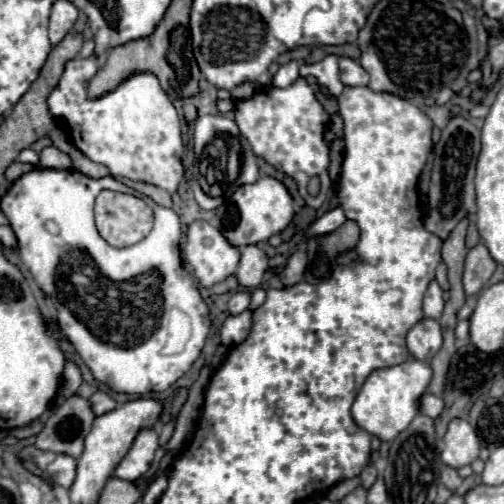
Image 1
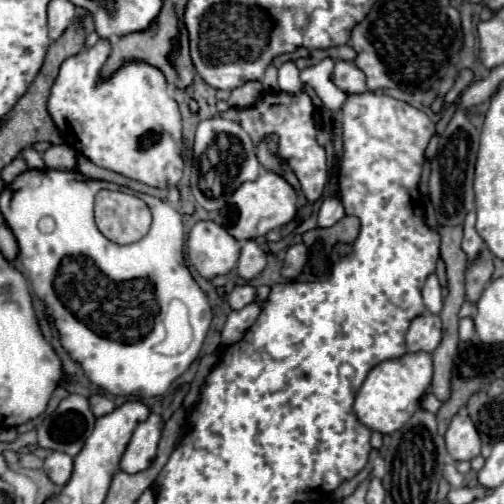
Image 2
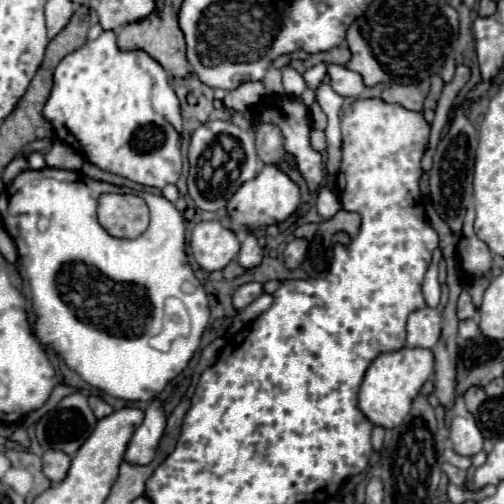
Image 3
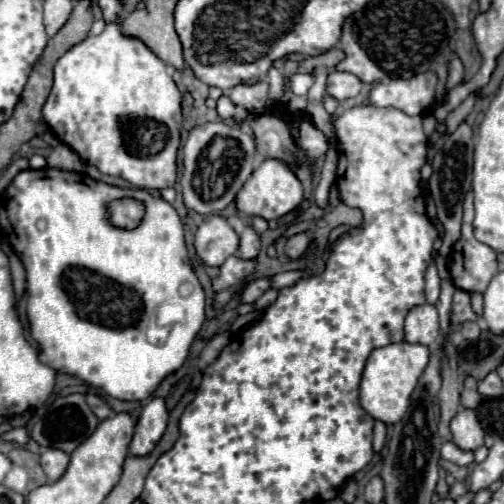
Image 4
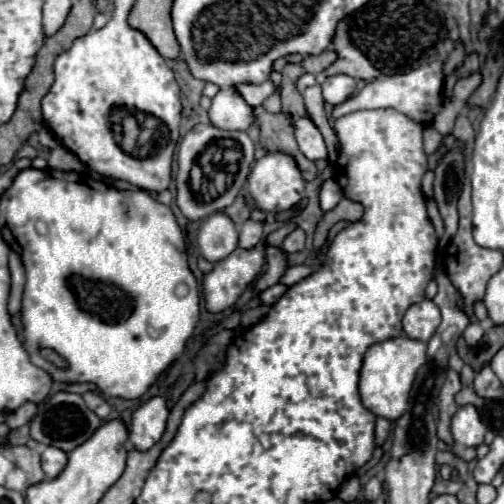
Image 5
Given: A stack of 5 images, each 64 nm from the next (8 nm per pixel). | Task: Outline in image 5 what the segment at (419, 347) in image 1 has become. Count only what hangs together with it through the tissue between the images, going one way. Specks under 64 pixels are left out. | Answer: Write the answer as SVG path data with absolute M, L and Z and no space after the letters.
M432 300L412 304L412 308L408 308L408 312L404 314L402 324L408 338L428 342L440 324L440 310Z

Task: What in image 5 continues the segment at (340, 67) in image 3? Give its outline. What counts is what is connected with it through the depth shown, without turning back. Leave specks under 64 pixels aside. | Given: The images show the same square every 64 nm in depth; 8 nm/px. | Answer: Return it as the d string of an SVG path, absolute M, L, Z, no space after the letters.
M336 74L336 76L328 76L322 84L322 94L324 100L332 106L342 104L344 100L348 100L350 96L354 96L358 92L358 80L354 80L352 76L346 74Z

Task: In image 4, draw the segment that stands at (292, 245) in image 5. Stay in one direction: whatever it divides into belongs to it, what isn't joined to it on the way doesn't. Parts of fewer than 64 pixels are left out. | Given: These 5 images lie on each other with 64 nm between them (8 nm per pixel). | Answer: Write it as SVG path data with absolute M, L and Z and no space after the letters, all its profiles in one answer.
M296 234L296 236L288 238L288 242L286 242L286 246L284 246L284 254L286 254L288 258L296 260L296 258L300 258L308 249L308 242L310 242L310 240L308 240L306 234Z

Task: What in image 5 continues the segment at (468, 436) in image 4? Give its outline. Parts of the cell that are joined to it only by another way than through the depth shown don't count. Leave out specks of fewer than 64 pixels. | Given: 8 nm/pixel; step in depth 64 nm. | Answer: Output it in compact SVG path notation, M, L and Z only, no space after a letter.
M460 406L452 418L452 436L456 444L466 448L476 448L484 442L486 426L482 424L478 410L474 406Z

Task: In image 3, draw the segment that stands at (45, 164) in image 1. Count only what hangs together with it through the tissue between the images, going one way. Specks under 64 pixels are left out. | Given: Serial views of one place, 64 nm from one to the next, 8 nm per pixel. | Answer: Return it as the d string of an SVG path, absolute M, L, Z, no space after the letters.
M54 144L50 152L46 154L46 164L50 168L64 168L64 170L80 170L84 164L84 158L80 154L74 154L72 148L66 144Z

